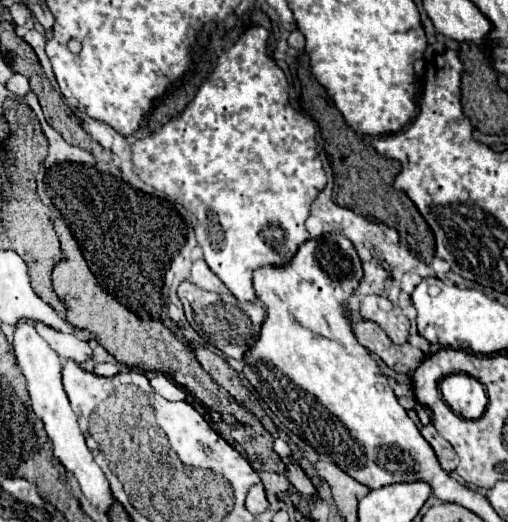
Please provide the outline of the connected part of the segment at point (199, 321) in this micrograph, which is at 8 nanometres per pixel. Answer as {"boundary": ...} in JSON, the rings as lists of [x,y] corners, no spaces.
{"boundary":[[[182,283],[178,287],[178,297],[184,303],[186,319],[196,329],[196,333],[210,345],[214,345],[218,351],[222,351],[228,357],[234,357],[242,361],[244,353],[256,343],[256,335],[260,333],[260,323],[264,323],[264,307],[256,303],[240,303],[230,293],[218,295],[204,291],[196,287],[194,283]]]}

